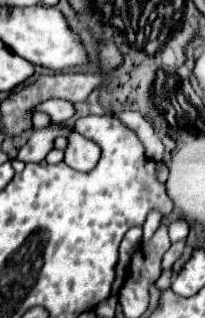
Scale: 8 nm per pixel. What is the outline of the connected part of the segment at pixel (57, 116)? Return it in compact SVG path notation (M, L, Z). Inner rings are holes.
M49 99L39 107L35 107L33 111L45 111L51 115L53 123L61 123L61 121L69 121L75 115L75 105L65 99Z

